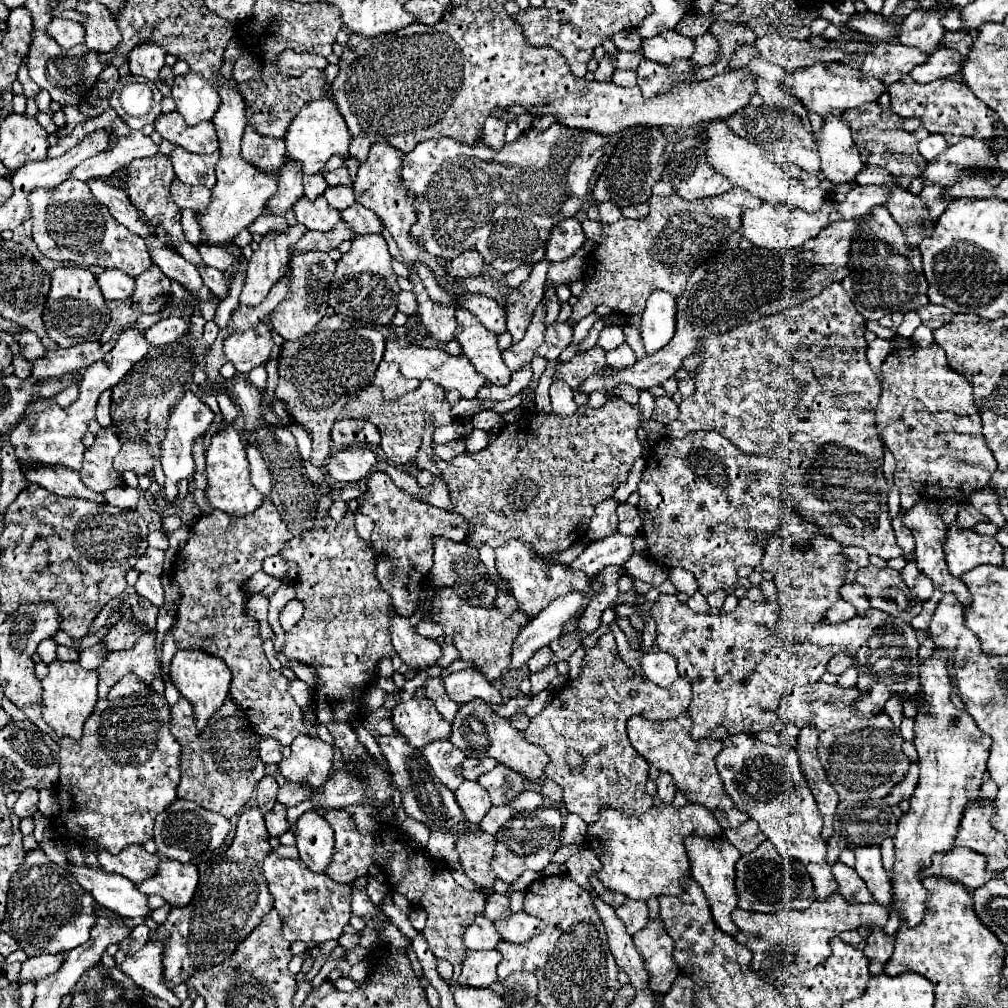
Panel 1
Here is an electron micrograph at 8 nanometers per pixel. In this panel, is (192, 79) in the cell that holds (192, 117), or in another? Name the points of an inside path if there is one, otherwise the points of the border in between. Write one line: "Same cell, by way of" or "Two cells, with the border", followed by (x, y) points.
Same cell, by way of (192, 98)

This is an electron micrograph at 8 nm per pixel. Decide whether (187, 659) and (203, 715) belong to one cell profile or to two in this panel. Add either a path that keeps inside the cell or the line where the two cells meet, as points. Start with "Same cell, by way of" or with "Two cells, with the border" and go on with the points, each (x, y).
Same cell, by way of (207, 694), (207, 712)

